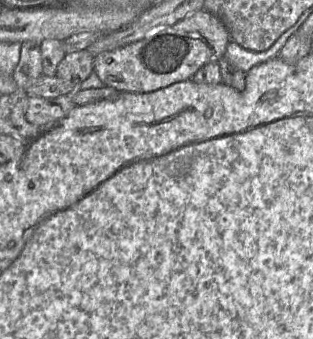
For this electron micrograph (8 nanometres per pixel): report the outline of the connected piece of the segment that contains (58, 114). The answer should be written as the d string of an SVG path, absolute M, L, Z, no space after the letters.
M64 95L56 98L30 96L26 119L30 124L51 129L64 119L75 107L70 96Z

